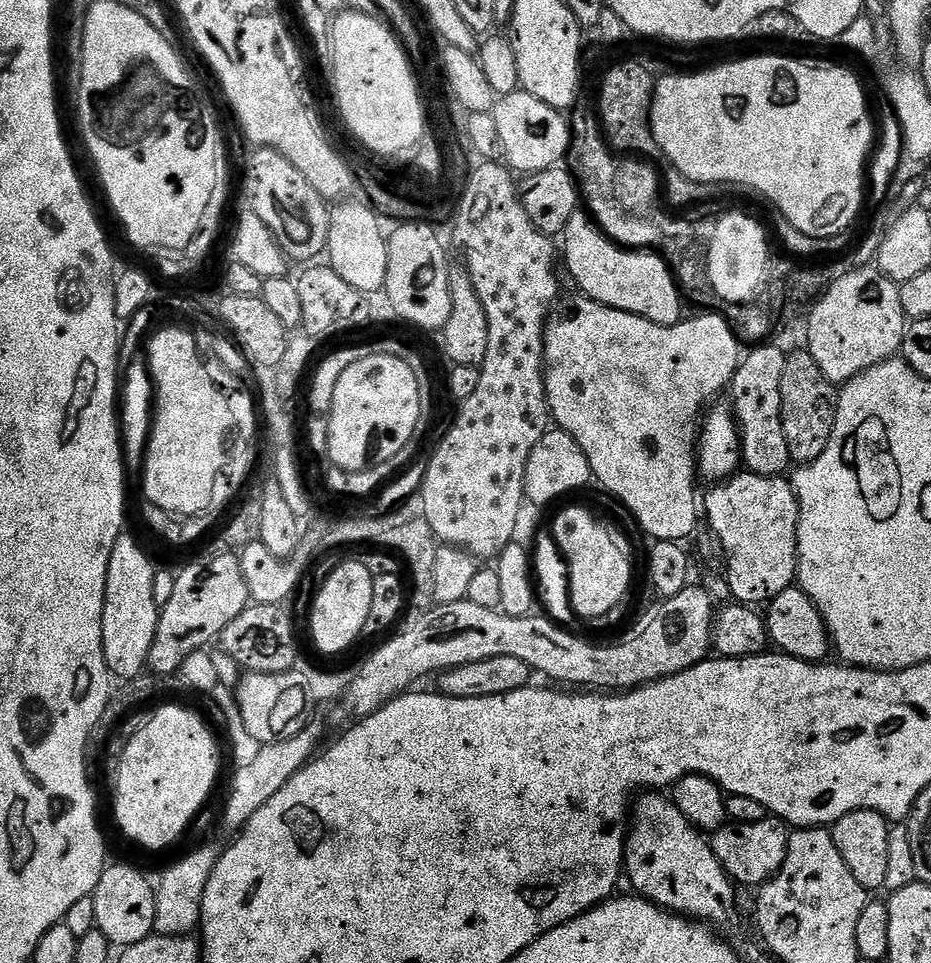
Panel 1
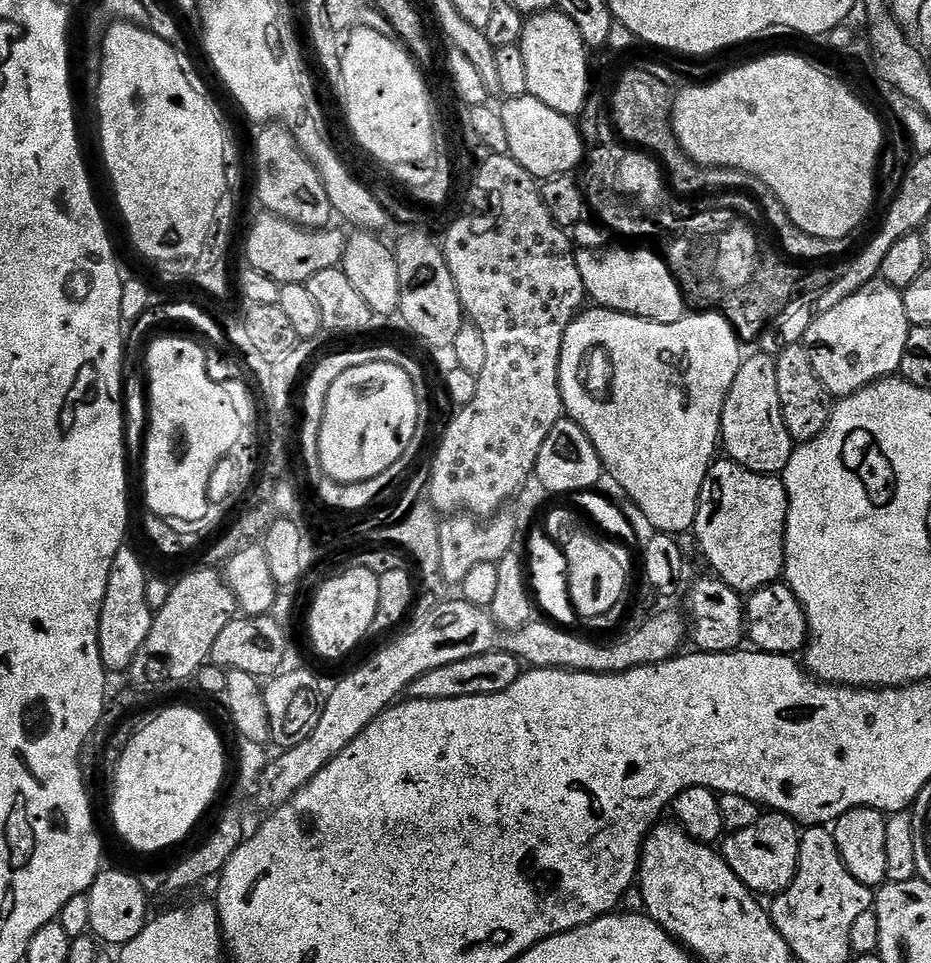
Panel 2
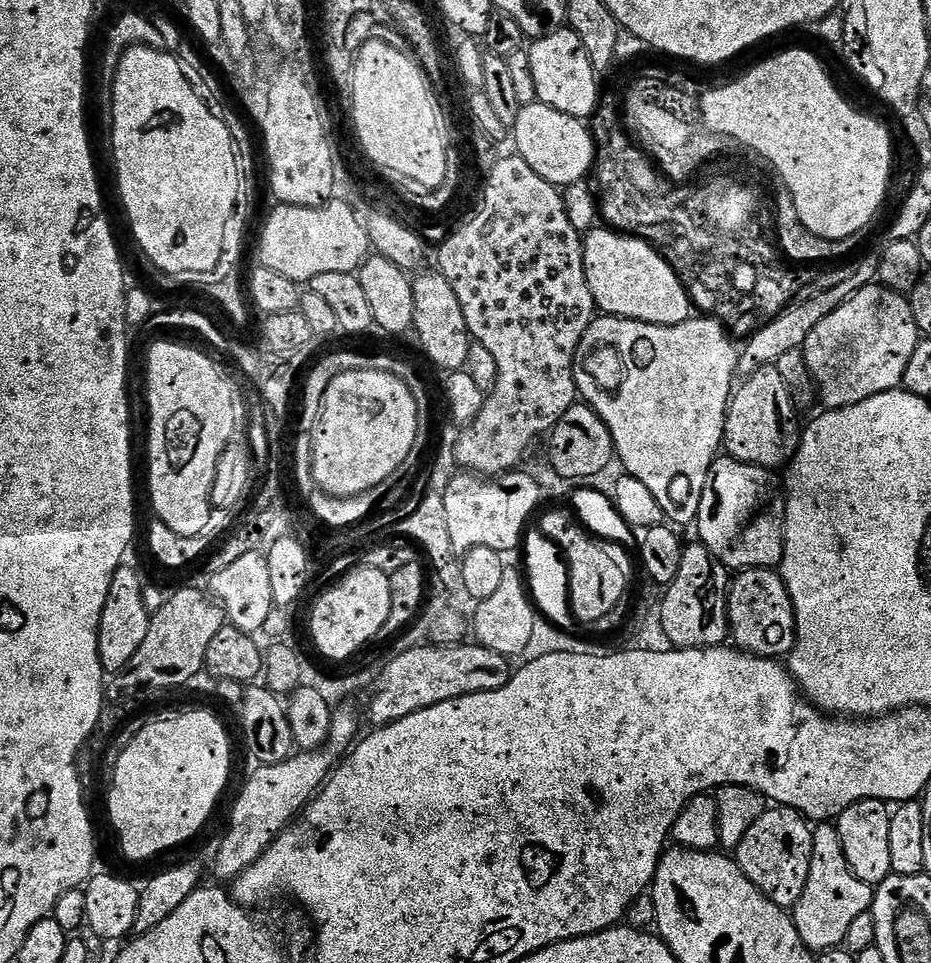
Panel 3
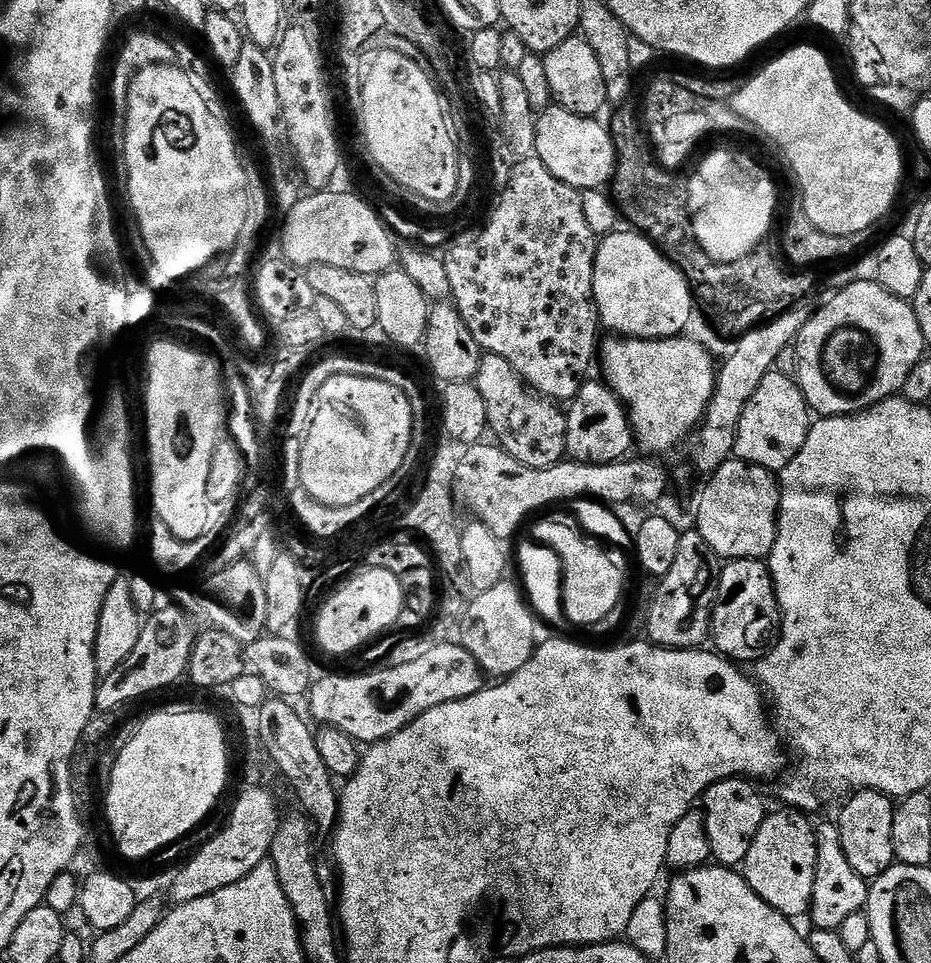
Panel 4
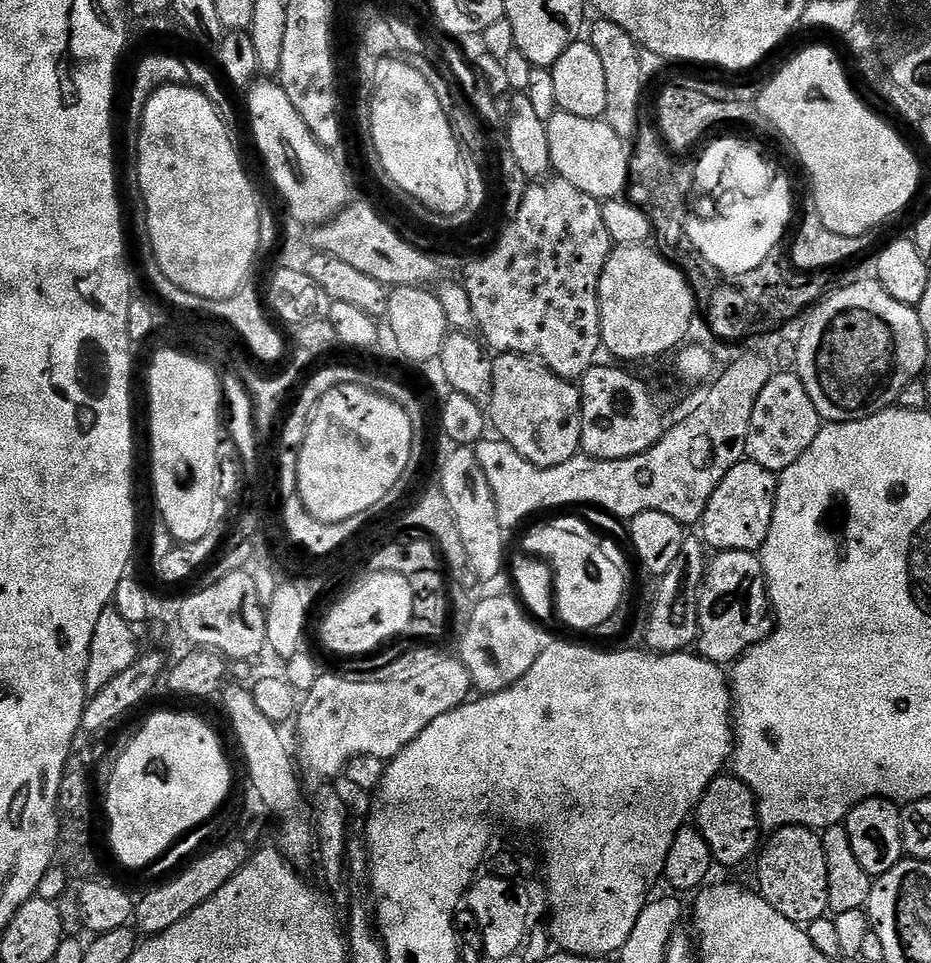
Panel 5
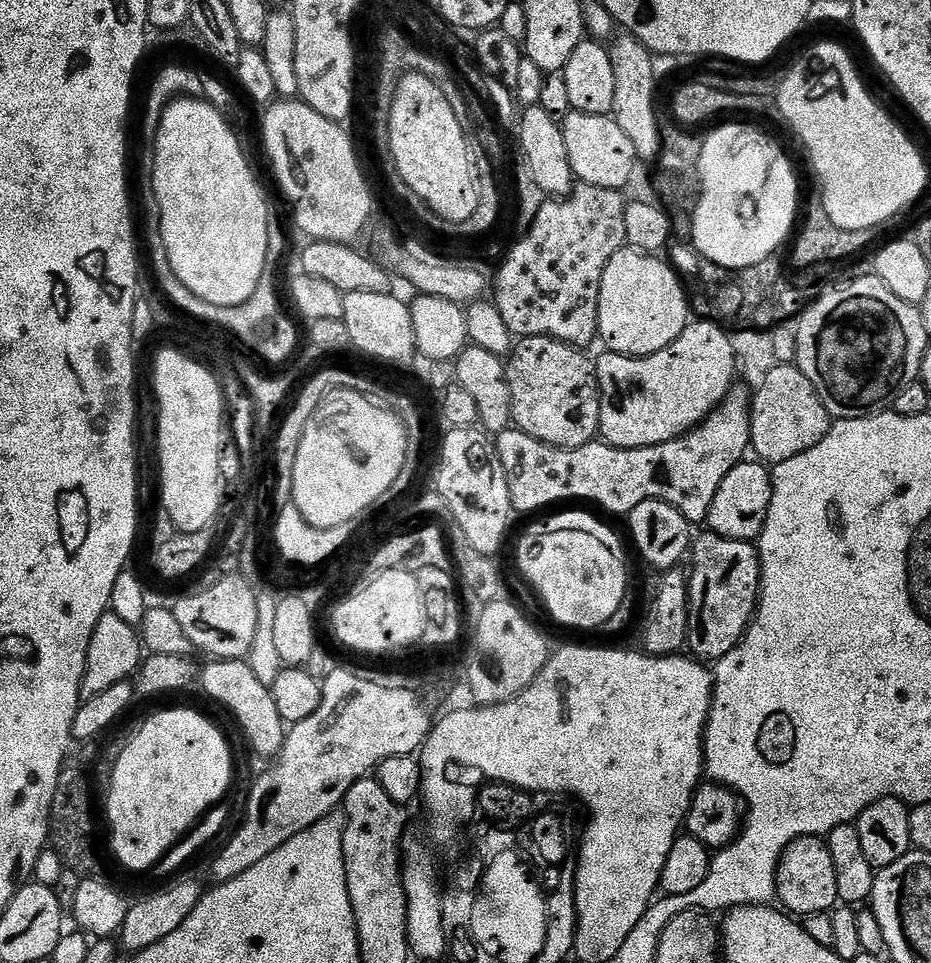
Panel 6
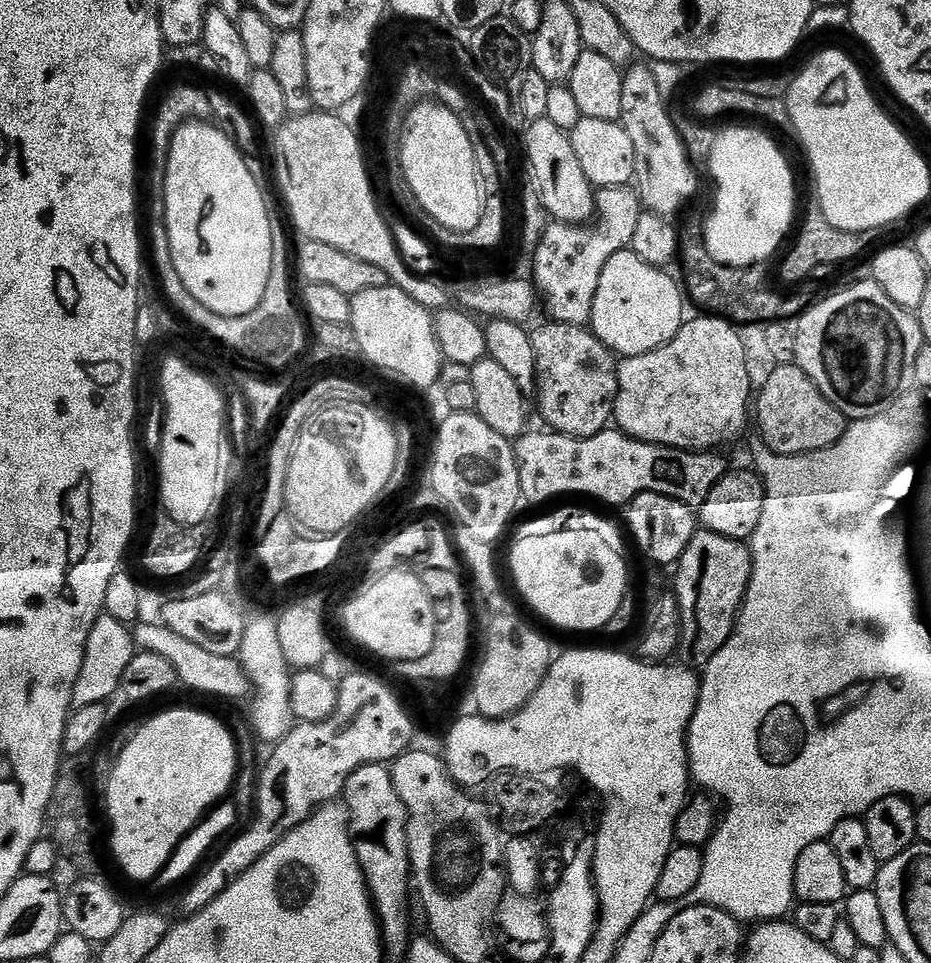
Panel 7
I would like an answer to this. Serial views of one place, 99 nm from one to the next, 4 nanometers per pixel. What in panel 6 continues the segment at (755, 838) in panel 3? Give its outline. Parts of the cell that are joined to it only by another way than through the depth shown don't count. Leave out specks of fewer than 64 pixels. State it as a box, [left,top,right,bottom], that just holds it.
[776,836,838,918]

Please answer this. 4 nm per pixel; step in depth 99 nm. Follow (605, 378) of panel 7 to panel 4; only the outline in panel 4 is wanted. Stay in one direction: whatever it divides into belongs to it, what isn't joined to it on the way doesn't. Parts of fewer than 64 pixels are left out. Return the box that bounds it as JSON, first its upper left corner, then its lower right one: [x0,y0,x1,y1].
[474,354,568,472]

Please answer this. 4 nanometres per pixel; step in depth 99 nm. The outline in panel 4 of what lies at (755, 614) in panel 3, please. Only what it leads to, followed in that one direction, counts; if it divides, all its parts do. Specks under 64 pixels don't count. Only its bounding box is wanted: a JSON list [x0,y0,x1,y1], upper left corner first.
[710,560,780,661]

